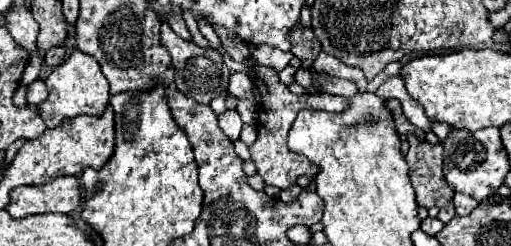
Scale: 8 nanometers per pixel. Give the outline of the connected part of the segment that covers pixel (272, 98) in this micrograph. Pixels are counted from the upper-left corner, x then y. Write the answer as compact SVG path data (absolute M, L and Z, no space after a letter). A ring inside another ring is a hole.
M253 63L249 67L249 77L255 83L255 87L261 93L261 103L259 103L259 117L257 117L257 141L249 147L251 153L251 161L257 167L257 173L263 177L265 185L275 185L279 189L287 189L291 187L301 175L307 177L315 177L317 165L311 163L305 155L293 153L287 147L287 133L297 117L297 113L301 109L319 109L319 111L333 111L333 113L341 113L349 107L349 101L345 97L335 97L335 95L293 95L277 77L277 71L259 63Z

